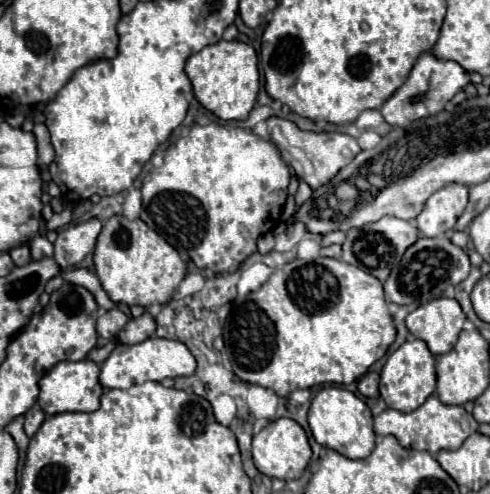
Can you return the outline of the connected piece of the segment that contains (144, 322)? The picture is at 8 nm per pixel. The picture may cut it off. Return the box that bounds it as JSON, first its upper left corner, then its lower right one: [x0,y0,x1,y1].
[117,313,155,345]

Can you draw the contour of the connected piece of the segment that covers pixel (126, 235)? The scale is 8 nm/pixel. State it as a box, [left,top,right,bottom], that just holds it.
[93,215,187,307]

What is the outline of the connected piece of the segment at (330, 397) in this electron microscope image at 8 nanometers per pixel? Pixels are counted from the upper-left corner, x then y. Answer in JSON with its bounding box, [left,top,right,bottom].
[309,385,375,459]

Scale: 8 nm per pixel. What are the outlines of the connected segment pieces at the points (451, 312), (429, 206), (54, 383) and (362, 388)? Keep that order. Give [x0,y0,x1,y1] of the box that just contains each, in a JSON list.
[[407,297,465,355],[417,183,469,237],[39,361,103,415],[357,371,379,399]]

